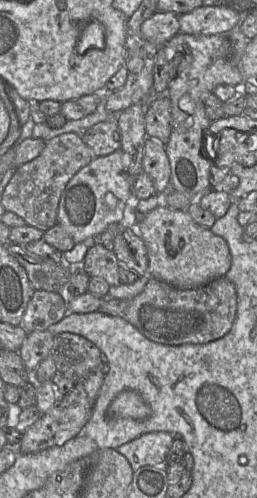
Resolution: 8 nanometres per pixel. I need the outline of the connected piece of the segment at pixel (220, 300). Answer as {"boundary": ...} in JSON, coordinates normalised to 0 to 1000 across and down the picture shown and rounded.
{"boundary":[[[875,554],[774,578],[696,580],[588,556],[556,584],[510,600],[397,600],[389,627],[475,637],[580,683],[638,693],[794,691],[868,677],[922,629],[922,588]]]}

